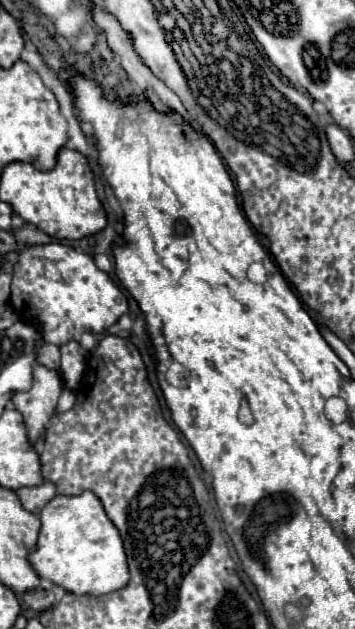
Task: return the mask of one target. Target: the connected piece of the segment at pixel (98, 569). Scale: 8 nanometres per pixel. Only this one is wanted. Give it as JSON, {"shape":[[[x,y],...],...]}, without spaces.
{"shape":[[[84,491],[82,495],[74,495],[74,497],[56,495],[40,511],[40,521],[42,521],[42,527],[38,533],[36,549],[28,553],[28,561],[40,579],[46,579],[74,595],[106,595],[128,585],[130,573],[128,573],[126,553],[124,553],[120,533],[104,513],[100,499],[92,491]]]}

